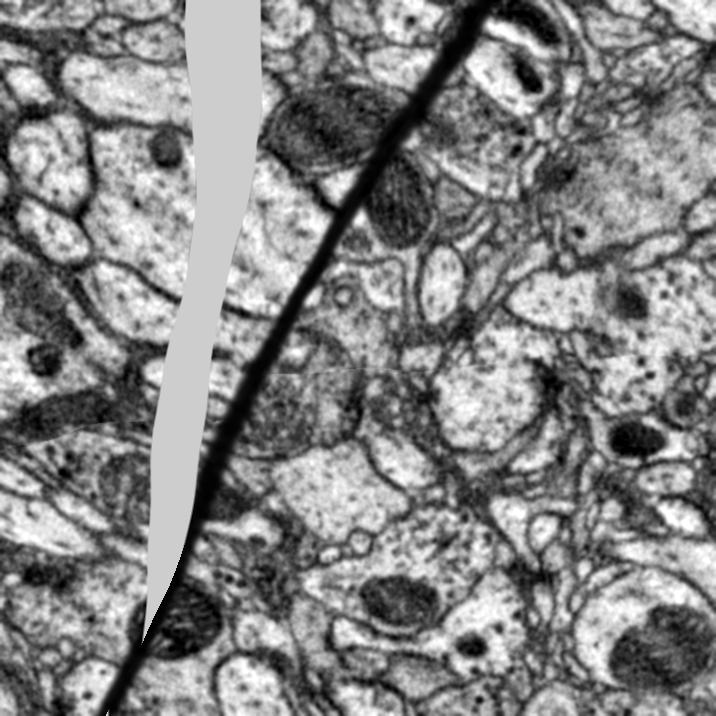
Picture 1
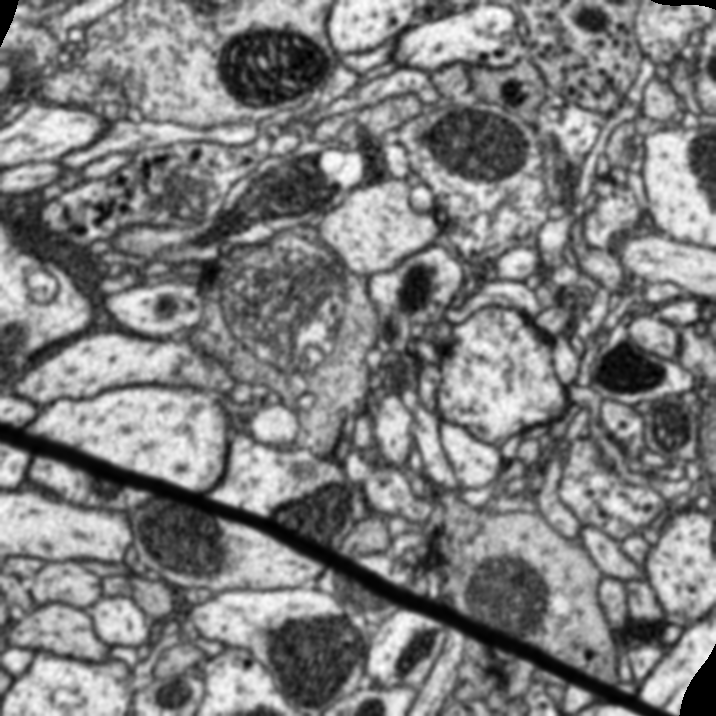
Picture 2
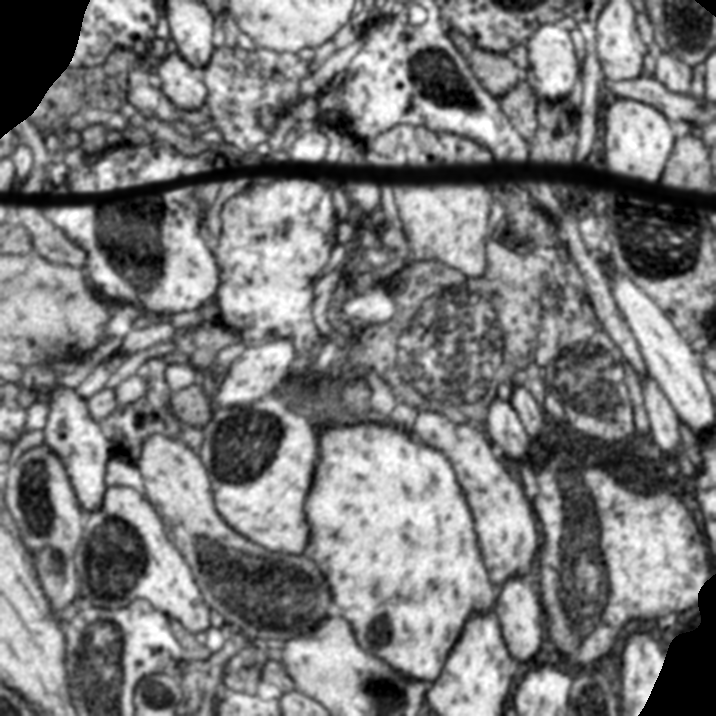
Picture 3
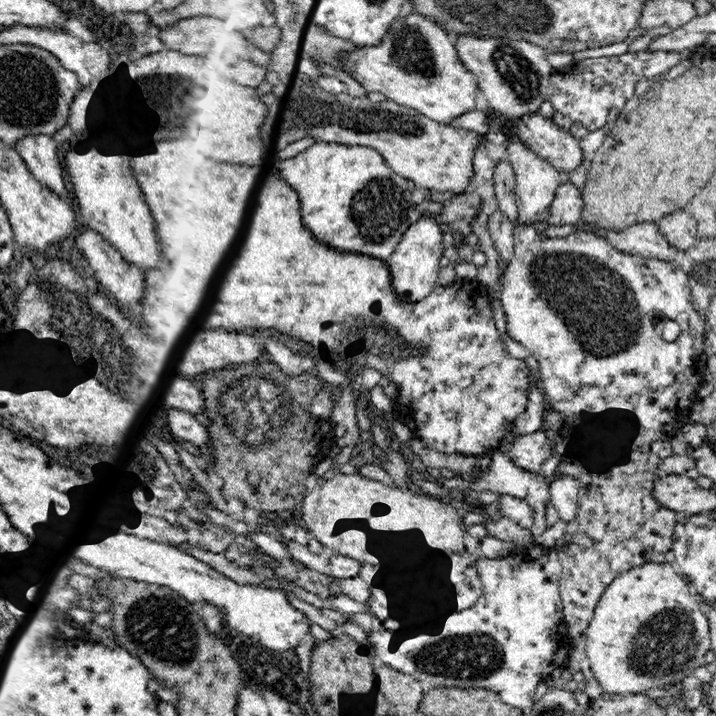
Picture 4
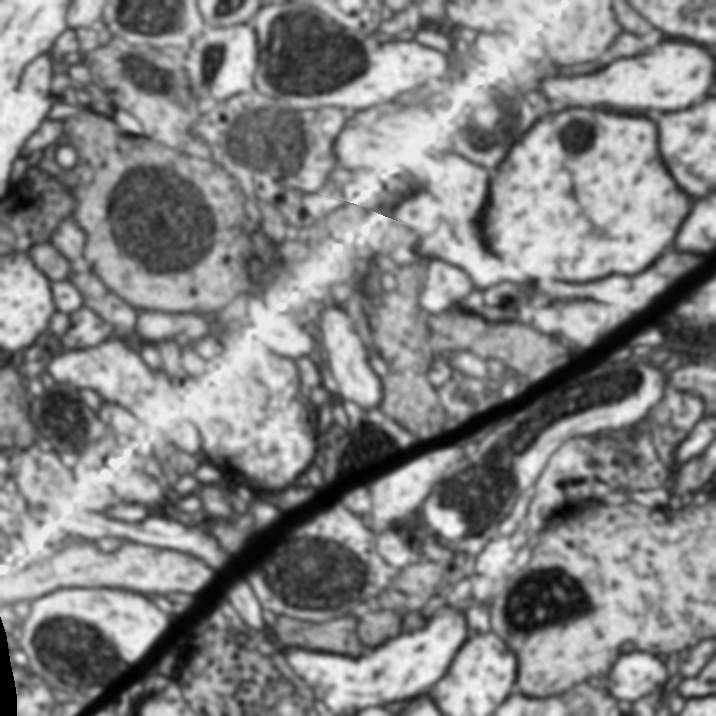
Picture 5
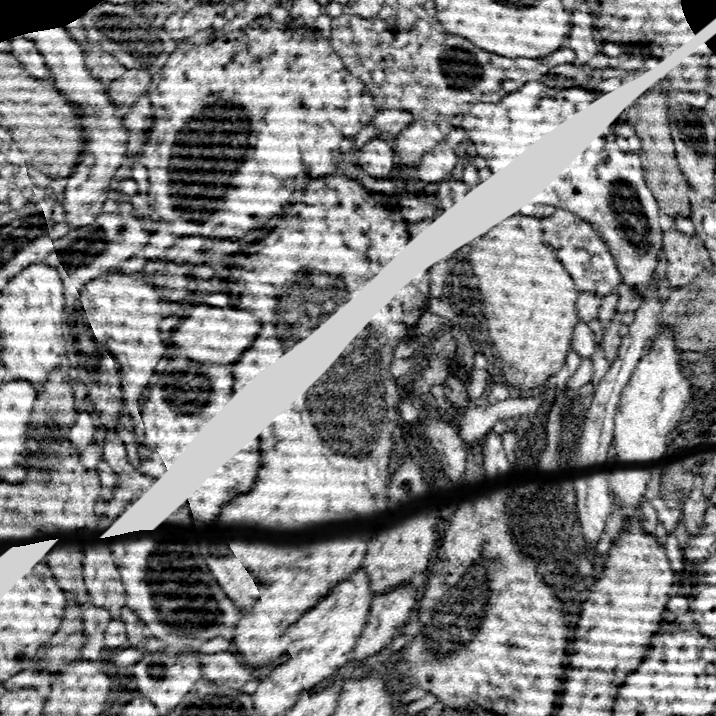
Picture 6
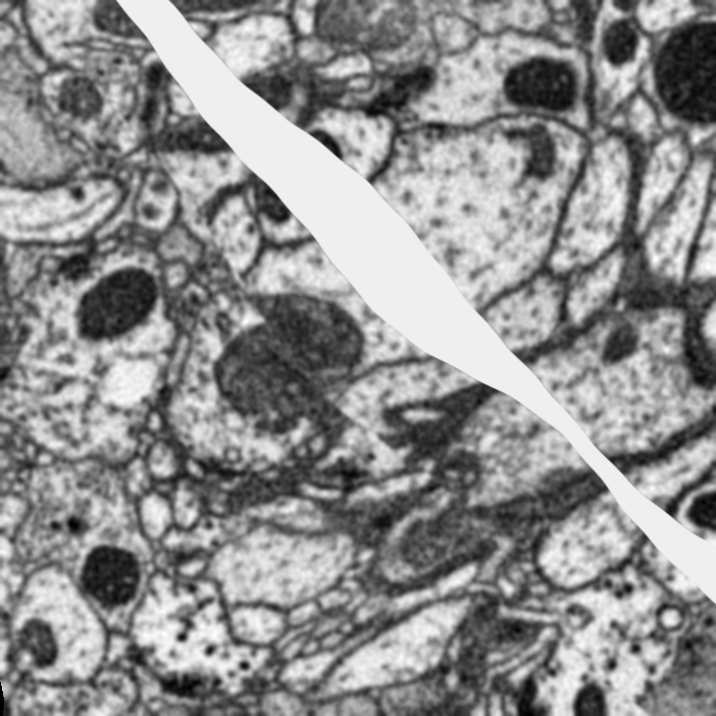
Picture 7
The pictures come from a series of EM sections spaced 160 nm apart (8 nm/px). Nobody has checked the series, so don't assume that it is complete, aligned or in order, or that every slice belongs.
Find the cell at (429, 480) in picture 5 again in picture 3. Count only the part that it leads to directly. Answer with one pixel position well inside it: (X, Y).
(444, 206)

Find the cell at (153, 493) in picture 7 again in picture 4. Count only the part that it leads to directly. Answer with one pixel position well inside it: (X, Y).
(503, 478)

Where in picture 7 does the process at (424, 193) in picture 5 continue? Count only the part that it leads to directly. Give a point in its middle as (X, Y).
(342, 147)

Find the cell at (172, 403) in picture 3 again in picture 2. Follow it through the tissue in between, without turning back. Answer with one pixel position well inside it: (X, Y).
(369, 535)

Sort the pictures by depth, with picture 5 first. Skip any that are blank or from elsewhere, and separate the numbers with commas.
5, 2, 1, 3, 4, 6, 7

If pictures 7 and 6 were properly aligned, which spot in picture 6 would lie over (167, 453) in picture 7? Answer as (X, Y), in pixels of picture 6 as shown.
(364, 163)

